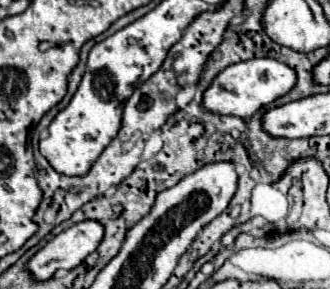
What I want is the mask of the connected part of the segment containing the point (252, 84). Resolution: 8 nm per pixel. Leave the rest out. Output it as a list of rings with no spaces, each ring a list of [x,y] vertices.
[[[252,58],[246,62],[230,64],[224,68],[212,84],[204,90],[202,96],[202,106],[206,112],[212,114],[222,114],[222,116],[238,116],[238,118],[250,118],[256,110],[262,106],[274,102],[282,94],[286,94],[296,82],[296,74],[290,66],[274,60],[274,58]]]

